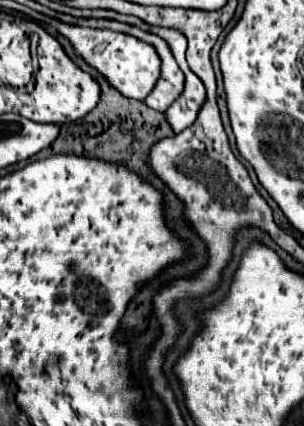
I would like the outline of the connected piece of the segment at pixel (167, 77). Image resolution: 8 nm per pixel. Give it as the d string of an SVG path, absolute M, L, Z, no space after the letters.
M121 22L121 26L113 28L113 30L133 34L133 36L137 36L137 34L145 36L145 40L155 46L155 50L157 50L157 54L159 54L159 58L163 62L161 78L159 78L157 86L153 88L153 92L145 98L145 104L149 108L157 110L157 112L165 112L169 108L169 104L173 104L173 100L177 100L177 96L181 96L181 92L185 88L185 76L183 76L179 64L175 62L169 44L161 36L157 36L153 32L147 32L147 30L141 30L141 28L137 30L137 26L133 30L125 30L125 28L127 28L127 24Z

